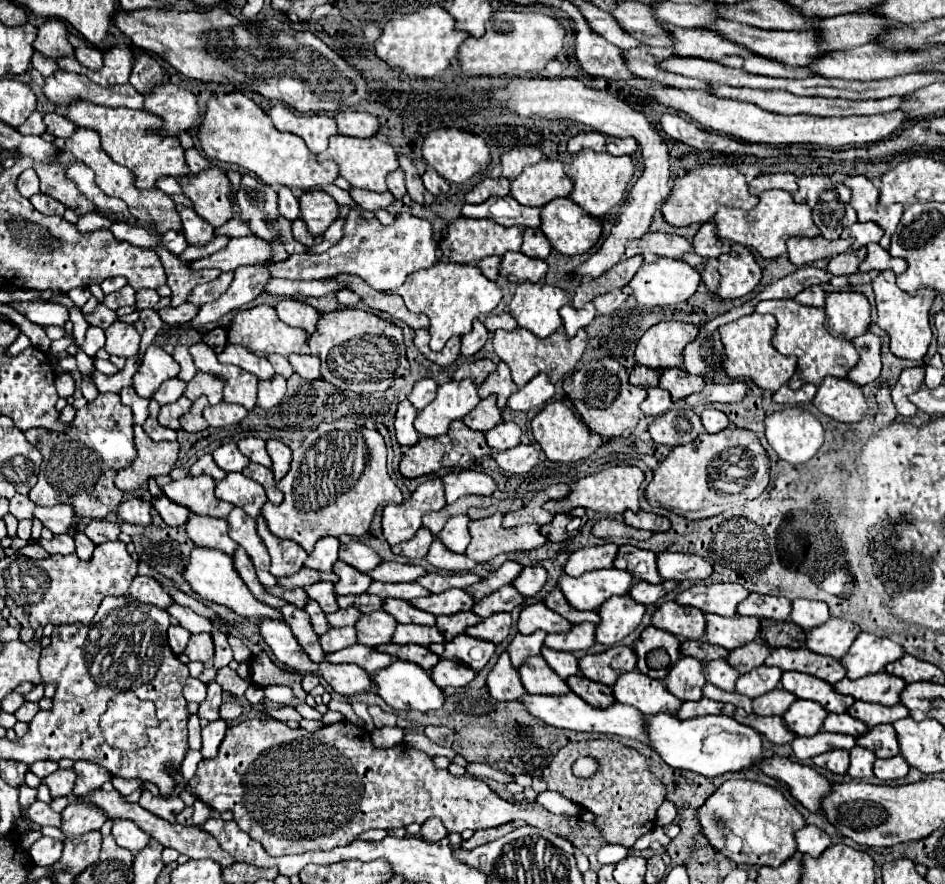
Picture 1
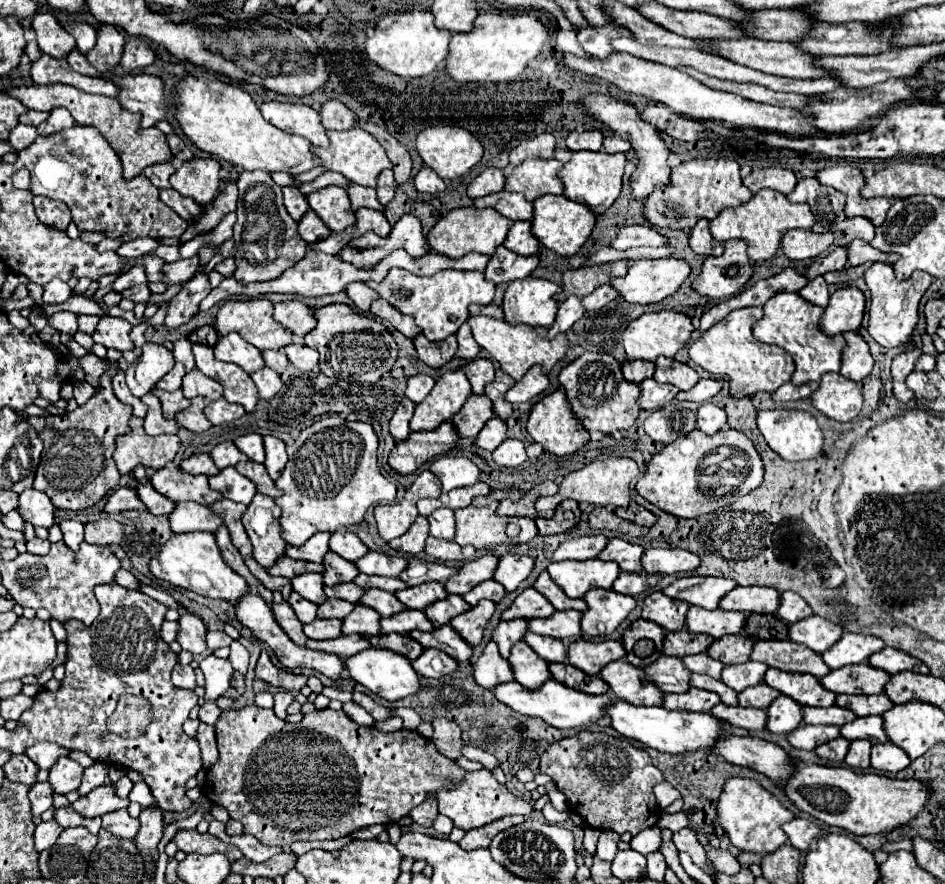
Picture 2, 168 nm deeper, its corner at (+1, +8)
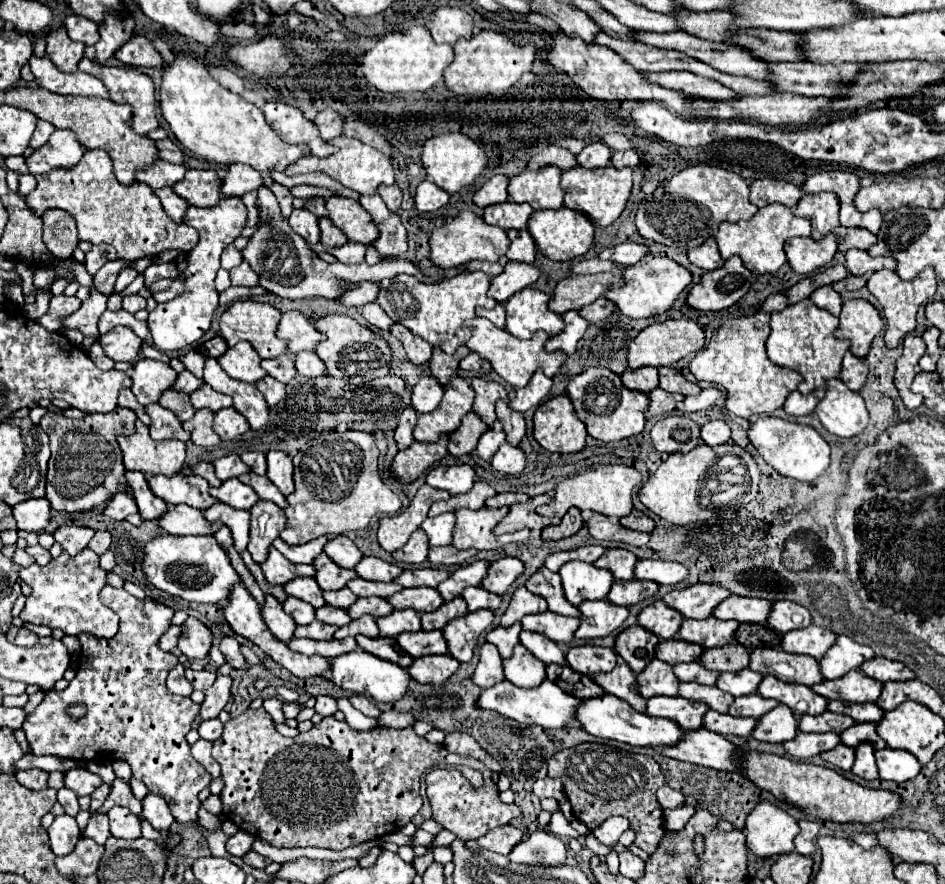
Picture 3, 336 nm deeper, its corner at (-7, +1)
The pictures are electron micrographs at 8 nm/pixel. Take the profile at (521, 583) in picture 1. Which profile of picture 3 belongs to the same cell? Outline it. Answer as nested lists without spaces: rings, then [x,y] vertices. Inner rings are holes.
[[[506,556],[506,558],[500,558],[496,562],[490,562],[488,576],[484,576],[480,586],[488,592],[502,596],[522,572],[524,572],[524,564],[518,558]]]

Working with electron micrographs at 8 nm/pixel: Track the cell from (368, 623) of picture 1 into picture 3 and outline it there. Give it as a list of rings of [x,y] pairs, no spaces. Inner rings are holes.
[[[362,616],[358,620],[352,620],[348,626],[344,628],[338,628],[334,632],[334,638],[346,638],[346,636],[358,636],[358,634],[364,634],[364,636],[370,636],[370,638],[376,638],[378,636],[378,626],[376,626],[376,620],[372,616]]]

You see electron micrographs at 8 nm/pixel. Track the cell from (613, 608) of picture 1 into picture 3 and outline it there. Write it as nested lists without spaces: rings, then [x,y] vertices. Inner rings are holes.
[[[596,600],[596,602],[584,602],[578,606],[580,610],[580,626],[574,632],[576,638],[602,638],[608,636],[612,630],[616,630],[626,618],[628,608],[616,606],[608,600]]]

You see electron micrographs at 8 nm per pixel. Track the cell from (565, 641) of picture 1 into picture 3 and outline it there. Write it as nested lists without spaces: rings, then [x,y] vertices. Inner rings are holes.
[[[550,610],[542,614],[528,614],[522,618],[522,628],[530,632],[540,632],[558,644],[566,644],[574,638],[576,626],[580,624],[578,618],[566,618],[560,614],[552,614]]]

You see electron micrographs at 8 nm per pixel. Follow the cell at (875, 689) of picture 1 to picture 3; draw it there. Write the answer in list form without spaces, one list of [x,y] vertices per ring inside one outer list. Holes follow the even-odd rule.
[[[852,670],[836,680],[822,680],[820,684],[812,686],[812,690],[826,700],[842,700],[850,704],[858,702],[874,702],[880,696],[882,684],[878,680],[868,678],[860,670]]]

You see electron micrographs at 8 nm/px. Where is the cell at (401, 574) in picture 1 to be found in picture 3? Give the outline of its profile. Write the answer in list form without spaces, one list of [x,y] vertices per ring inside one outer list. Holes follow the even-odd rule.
[[[368,556],[368,558],[362,558],[358,564],[356,564],[356,574],[364,580],[374,580],[374,582],[392,582],[396,576],[400,576],[402,568],[396,566],[396,564],[388,564],[380,558],[374,558],[374,556]]]

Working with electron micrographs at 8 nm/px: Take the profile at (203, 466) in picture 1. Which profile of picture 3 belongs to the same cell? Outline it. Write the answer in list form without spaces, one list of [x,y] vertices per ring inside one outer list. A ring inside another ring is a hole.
[[[200,462],[200,464],[196,464],[196,466],[184,466],[182,470],[180,470],[184,476],[192,476],[192,474],[196,474],[196,476],[202,476],[202,478],[206,478],[208,482],[210,482],[210,486],[220,486],[222,482],[216,478],[216,474],[214,474],[214,466],[212,464],[206,464],[206,462]]]

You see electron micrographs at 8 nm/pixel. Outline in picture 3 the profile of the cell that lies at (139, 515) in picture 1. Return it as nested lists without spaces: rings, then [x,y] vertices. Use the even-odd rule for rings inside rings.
[[[118,492],[112,496],[112,500],[106,504],[104,514],[112,520],[126,520],[126,516],[136,514],[138,506],[134,502],[134,498],[128,492]]]

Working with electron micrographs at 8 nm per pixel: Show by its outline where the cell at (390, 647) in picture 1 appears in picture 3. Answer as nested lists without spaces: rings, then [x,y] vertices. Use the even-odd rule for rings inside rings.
[[[356,636],[356,642],[360,644],[362,650],[382,658],[382,660],[388,660],[388,662],[394,662],[402,668],[408,668],[412,664],[412,656],[408,656],[406,652],[402,652],[396,644],[394,638],[384,638],[384,636],[378,636],[378,638],[368,638],[368,636]]]

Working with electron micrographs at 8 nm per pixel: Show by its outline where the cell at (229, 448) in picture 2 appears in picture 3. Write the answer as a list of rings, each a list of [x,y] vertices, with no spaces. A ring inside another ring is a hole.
[[[228,454],[224,458],[214,460],[214,468],[216,468],[216,476],[222,482],[224,480],[230,480],[230,478],[238,478],[240,474],[246,474],[248,472],[248,466],[236,454]]]

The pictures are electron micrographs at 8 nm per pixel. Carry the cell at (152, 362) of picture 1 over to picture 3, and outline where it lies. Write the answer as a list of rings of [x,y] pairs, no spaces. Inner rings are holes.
[[[142,358],[132,366],[130,380],[132,392],[136,394],[138,402],[142,406],[148,406],[152,402],[158,402],[164,390],[172,388],[172,384],[176,382],[176,372],[160,360]]]

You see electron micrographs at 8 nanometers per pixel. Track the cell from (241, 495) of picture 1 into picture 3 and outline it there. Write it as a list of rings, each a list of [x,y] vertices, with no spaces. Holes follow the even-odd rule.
[[[230,478],[228,482],[222,482],[222,486],[218,488],[210,488],[210,494],[216,500],[240,510],[250,510],[258,502],[256,492],[248,484],[242,484],[238,478]]]

